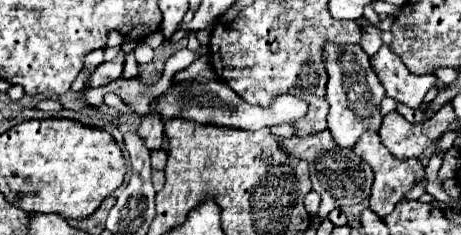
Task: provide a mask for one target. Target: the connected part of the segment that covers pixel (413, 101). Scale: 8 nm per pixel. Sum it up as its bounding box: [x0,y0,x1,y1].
[372,46,438,110]

